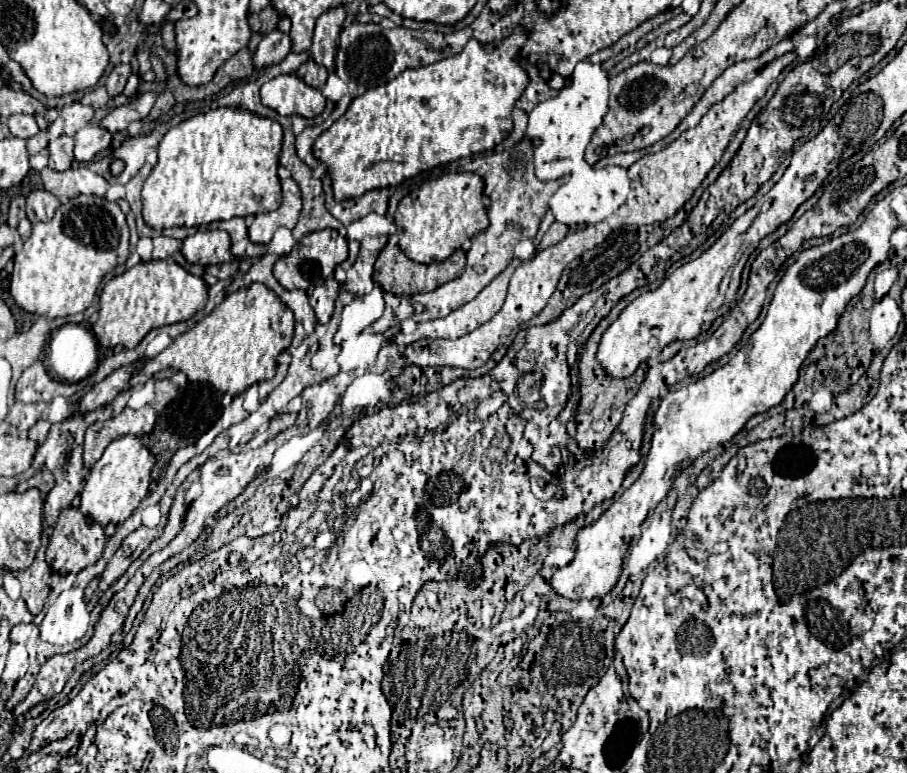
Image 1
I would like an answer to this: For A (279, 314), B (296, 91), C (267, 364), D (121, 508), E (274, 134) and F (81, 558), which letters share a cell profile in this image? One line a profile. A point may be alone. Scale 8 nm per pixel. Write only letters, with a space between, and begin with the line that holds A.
A C
B
D
E
F

